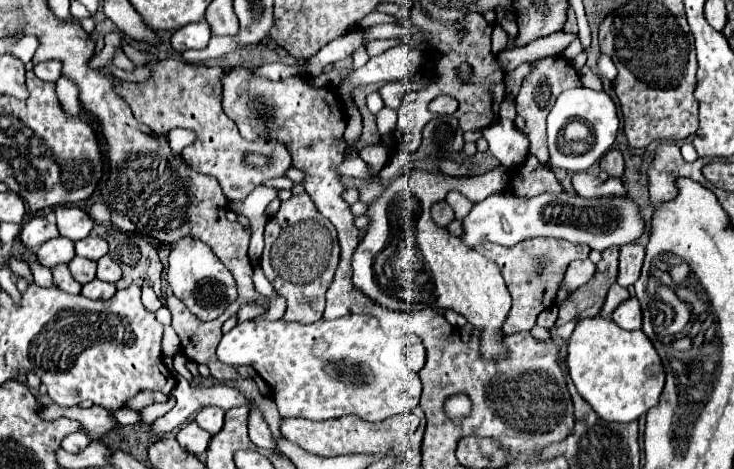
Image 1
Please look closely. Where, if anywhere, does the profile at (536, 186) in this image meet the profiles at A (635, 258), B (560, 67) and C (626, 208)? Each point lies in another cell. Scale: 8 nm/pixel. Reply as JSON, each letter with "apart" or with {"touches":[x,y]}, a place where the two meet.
{"A":"apart","B":{"touches":[538,159]},"C":{"touches":[536,195]}}

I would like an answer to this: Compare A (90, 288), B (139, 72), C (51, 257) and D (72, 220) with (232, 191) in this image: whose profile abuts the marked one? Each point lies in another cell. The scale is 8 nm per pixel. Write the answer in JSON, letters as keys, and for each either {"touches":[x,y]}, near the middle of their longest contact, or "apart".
{"A":"apart","B":{"touches":[137,82]},"C":"apart","D":"apart"}

